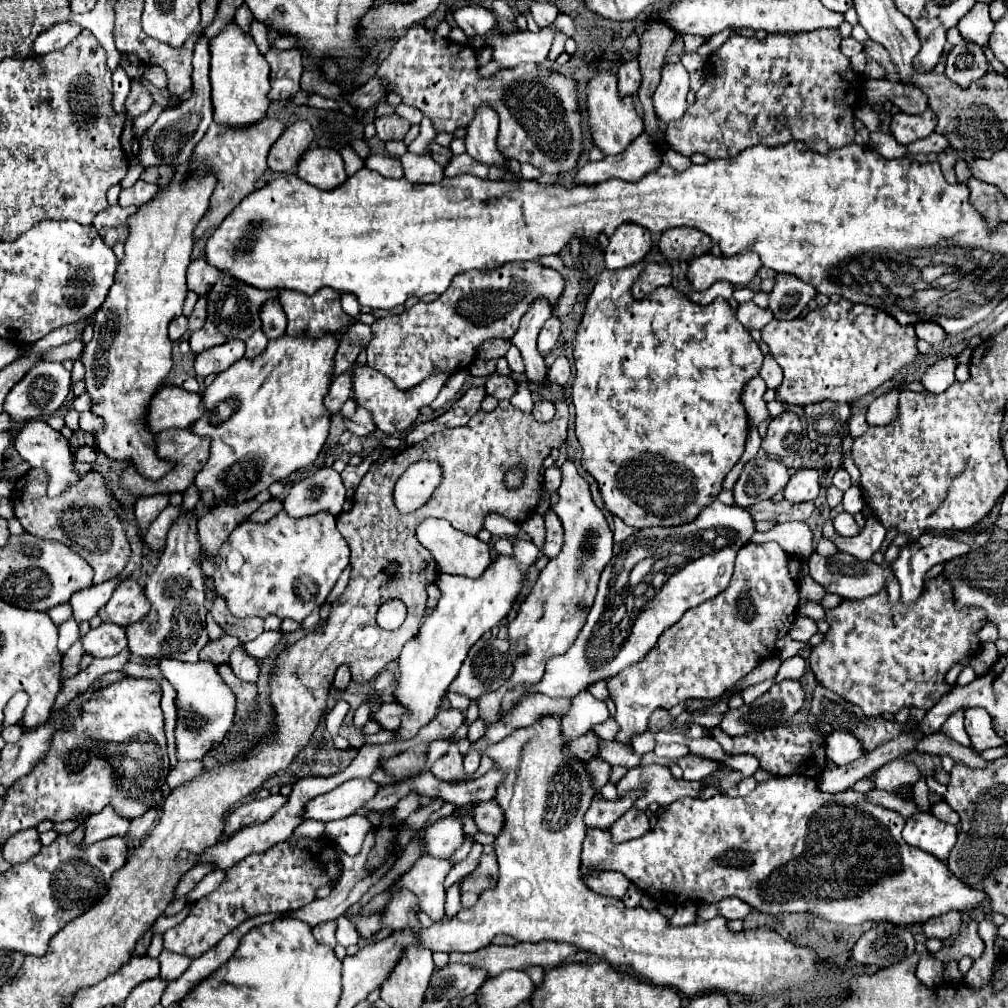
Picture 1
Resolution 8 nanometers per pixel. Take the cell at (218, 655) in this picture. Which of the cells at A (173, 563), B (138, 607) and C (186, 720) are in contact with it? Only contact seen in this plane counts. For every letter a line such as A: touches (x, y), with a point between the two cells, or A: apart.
A: touches (200, 649)
B: apart
C: touches (209, 660)

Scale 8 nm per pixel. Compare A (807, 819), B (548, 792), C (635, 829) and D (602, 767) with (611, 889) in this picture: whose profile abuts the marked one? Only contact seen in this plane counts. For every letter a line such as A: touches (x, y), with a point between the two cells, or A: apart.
A: touches (610, 870)
B: touches (599, 893)
C: apart
D: apart

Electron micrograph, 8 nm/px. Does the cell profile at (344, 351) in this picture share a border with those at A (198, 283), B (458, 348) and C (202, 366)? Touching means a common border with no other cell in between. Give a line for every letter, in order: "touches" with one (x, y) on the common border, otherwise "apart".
A: apart
B: touches (370, 338)
C: apart

